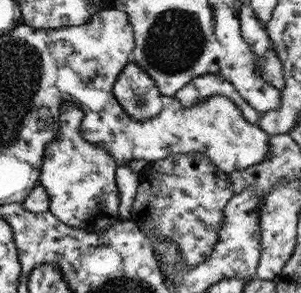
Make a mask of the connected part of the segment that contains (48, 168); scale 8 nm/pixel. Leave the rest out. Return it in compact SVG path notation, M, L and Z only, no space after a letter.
M66 101L61 104L60 127L61 136L58 141L52 142L47 151L44 164L41 168L40 184L48 191L50 195L49 212L56 216L56 219L73 228L82 228L84 231L108 229L114 221L123 221L120 216L120 192L116 185L117 165L109 153L99 147L94 146L80 137L81 121L85 116L82 108L75 103Z

